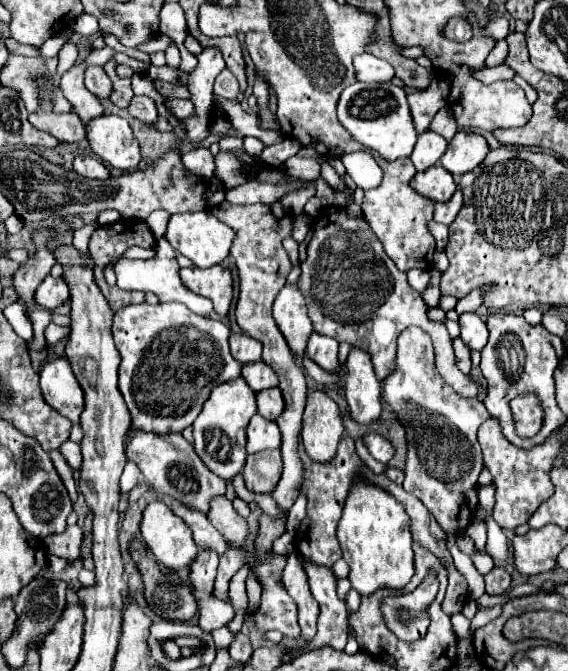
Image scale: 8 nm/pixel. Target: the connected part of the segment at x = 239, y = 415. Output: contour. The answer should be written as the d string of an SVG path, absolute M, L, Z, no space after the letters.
M242 376L212 390L192 428L196 454L216 476L230 482L236 474L242 472L246 460L246 426L256 412L256 392L246 384Z

